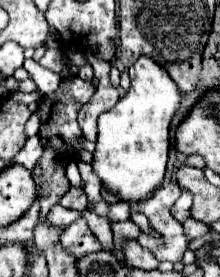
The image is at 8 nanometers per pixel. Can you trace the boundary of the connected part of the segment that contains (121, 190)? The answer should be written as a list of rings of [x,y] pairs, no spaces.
[[[146,56],[130,66],[132,86],[124,98],[98,118],[98,142],[92,168],[98,174],[102,188],[114,194],[120,202],[136,206],[150,198],[160,188],[166,172],[170,148],[170,122],[180,106],[180,90],[168,72]]]

